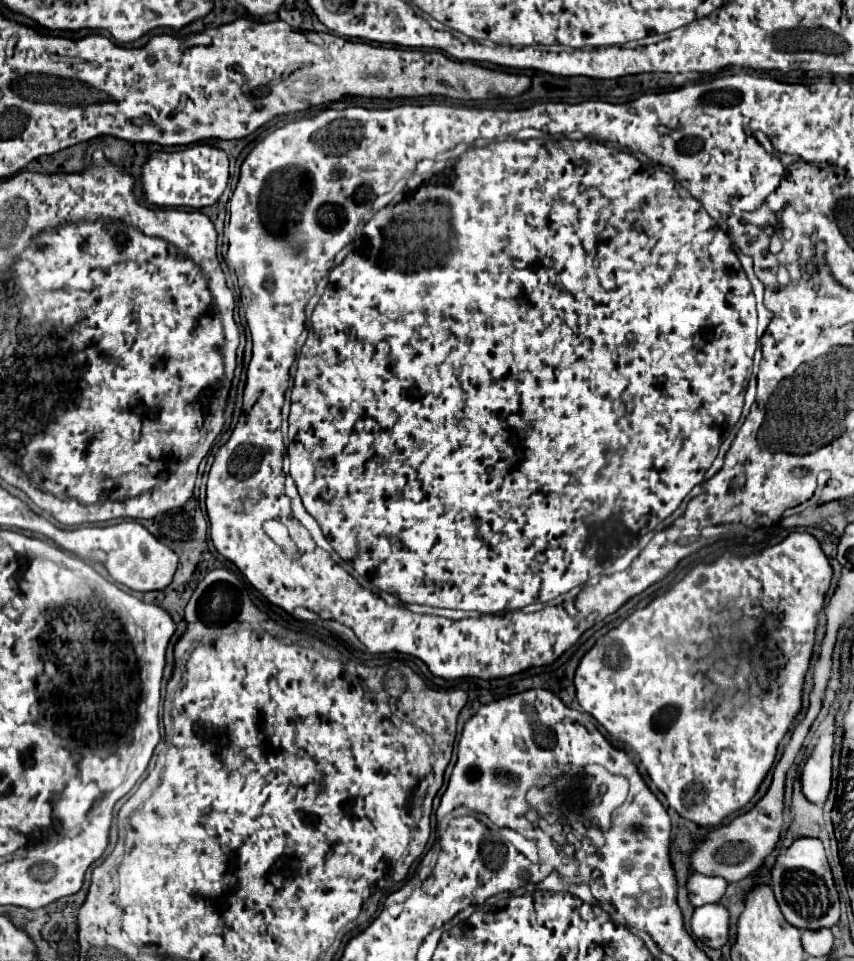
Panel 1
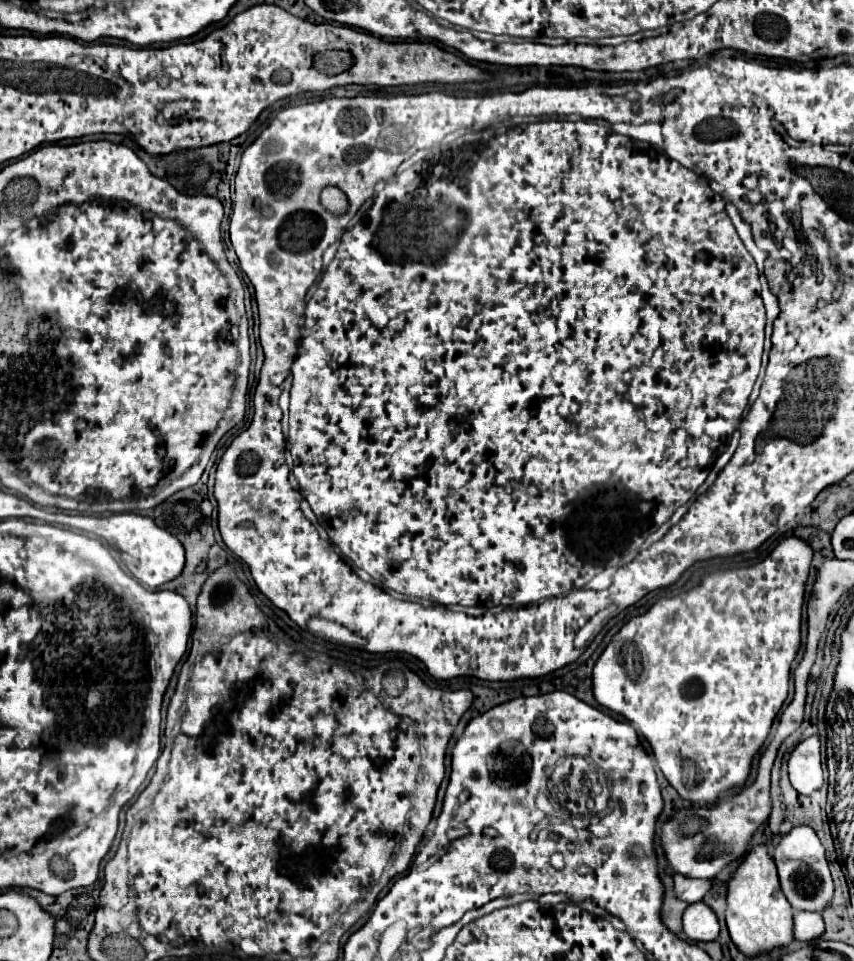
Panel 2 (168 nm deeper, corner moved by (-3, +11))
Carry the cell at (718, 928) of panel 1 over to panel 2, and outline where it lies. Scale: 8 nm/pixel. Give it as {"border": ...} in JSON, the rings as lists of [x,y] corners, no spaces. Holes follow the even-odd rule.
{"border":[[[704,902],[690,904],[684,912],[684,932],[694,942],[716,940],[720,934],[716,912]]]}

